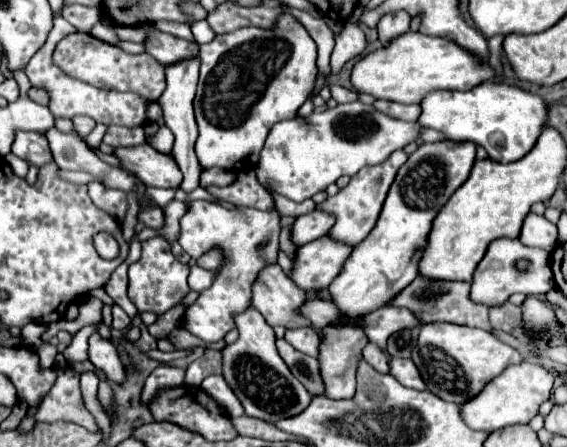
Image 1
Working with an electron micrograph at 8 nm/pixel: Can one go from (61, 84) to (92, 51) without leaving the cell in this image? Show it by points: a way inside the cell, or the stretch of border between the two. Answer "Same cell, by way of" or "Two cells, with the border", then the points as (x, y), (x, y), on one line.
Two cells, with the border (55, 49), (52, 57), (54, 65), (57, 65), (66, 75), (100, 89), (132, 92), (150, 102)

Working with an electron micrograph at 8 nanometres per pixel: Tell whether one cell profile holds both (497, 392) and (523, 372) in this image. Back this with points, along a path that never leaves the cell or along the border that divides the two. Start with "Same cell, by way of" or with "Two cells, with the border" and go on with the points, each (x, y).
Same cell, by way of (512, 386)

